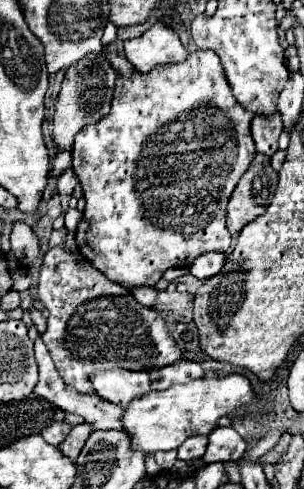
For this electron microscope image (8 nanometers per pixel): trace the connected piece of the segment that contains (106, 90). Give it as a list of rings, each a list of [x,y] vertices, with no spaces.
[[[94,54],[86,56],[74,66],[66,70],[60,94],[56,98],[56,114],[54,114],[54,144],[58,150],[72,148],[74,136],[82,130],[82,126],[94,124],[100,118],[104,118],[110,110],[110,100],[112,100],[112,90],[114,90],[114,68],[106,60],[104,54]]]

